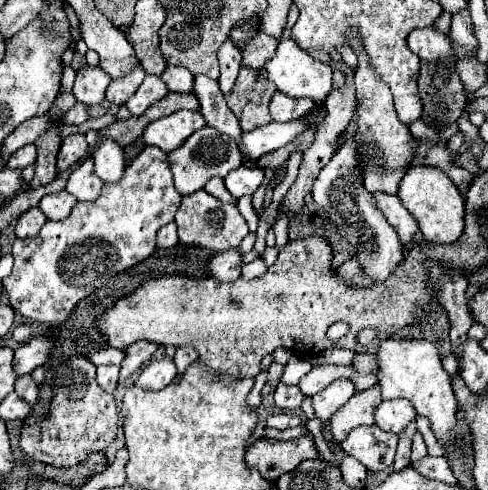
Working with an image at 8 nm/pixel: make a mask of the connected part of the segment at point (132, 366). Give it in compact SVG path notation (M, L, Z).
M139 340L139 342L131 344L131 346L125 350L127 356L125 356L125 362L123 362L123 366L121 366L121 376L119 376L119 380L125 380L125 378L133 376L135 372L139 372L141 366L147 364L147 362L153 358L153 354L157 352L157 348L159 348L159 344L153 344L153 342L149 342L149 340Z

